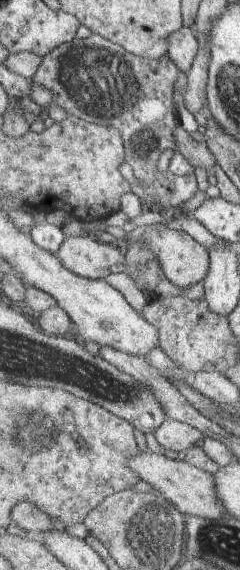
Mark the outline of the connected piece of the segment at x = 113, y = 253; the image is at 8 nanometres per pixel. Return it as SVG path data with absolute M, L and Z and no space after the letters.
M88 233L67 236L57 255L71 272L90 279L107 278L127 268L126 254L120 254L115 244L98 242Z

